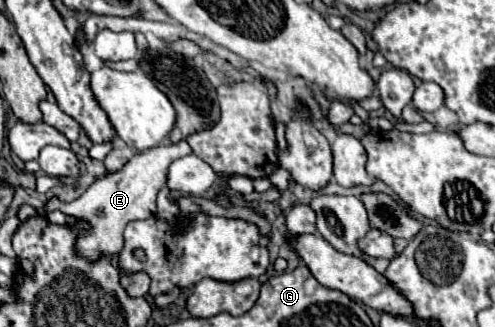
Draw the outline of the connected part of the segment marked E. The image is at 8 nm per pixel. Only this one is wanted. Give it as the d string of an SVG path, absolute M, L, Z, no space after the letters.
M182 139L178 143L164 141L158 147L136 153L120 171L108 173L102 179L96 179L76 201L62 203L58 199L50 199L50 209L60 209L66 215L82 217L92 223L92 231L78 231L78 253L88 259L98 259L106 255L118 255L124 247L124 227L136 219L148 219L156 215L156 195L168 181L168 167L174 159L192 153L190 145Z

